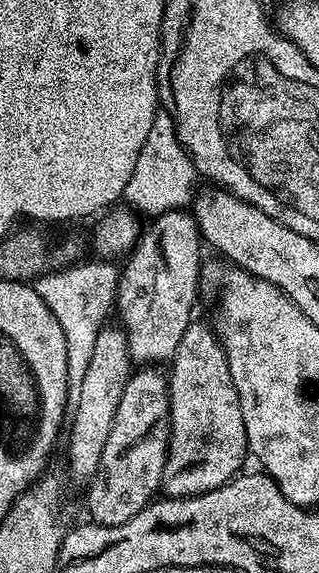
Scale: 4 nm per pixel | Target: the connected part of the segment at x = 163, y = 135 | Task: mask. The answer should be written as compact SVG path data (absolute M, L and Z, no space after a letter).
M157 112L154 124L156 130L150 130L146 143L142 144L137 163L134 164L134 173L126 184L123 197L129 207L141 215L148 214L150 218L185 207L193 199L194 190L191 188L198 180L193 160L178 141L173 116L168 120L168 130L164 130L164 122L160 122Z

